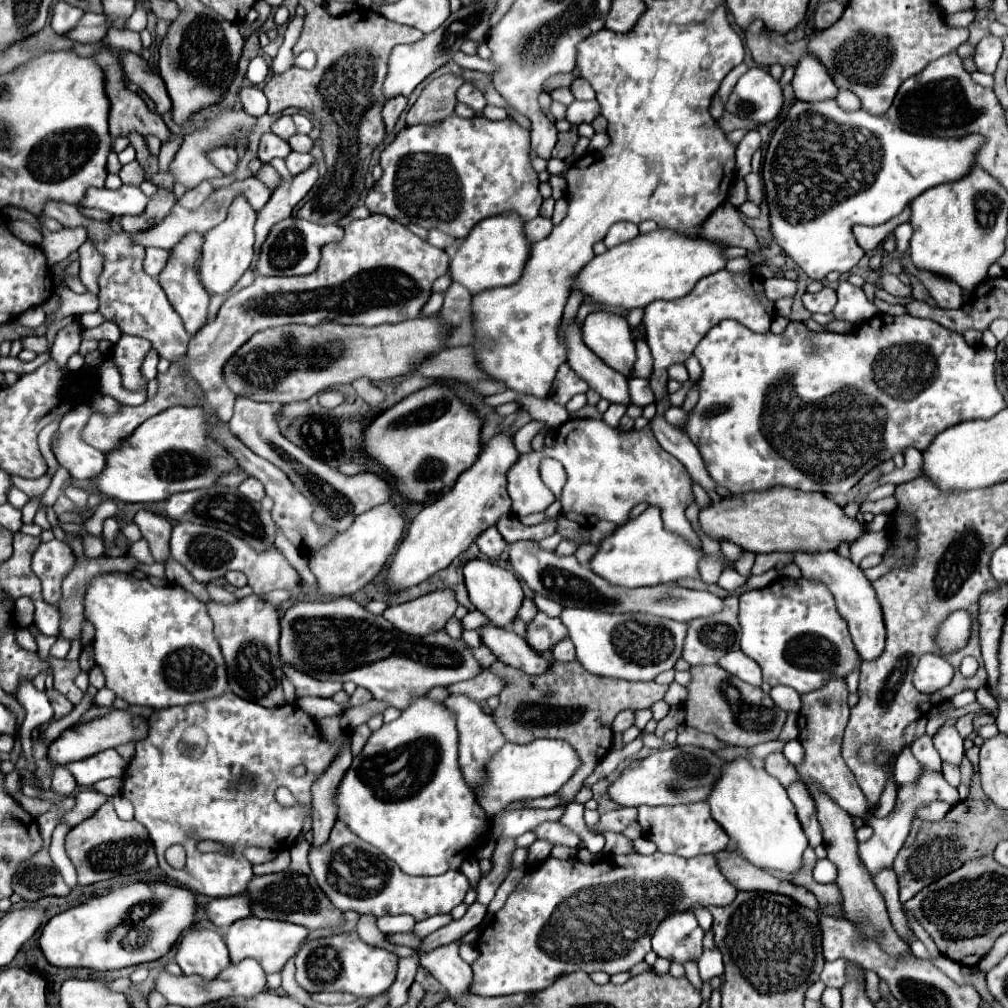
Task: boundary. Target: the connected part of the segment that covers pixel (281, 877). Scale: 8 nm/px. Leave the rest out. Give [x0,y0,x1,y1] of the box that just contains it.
[245,839,345,931]

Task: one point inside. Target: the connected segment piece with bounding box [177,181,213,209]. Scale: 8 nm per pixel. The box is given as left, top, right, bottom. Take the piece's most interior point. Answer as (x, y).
(194, 197)

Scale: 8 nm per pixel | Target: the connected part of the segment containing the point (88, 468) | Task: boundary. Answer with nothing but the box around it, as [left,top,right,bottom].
[53,403,105,479]

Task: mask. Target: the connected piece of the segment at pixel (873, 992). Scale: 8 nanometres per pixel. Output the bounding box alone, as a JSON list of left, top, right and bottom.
[865,971,881,1003]

